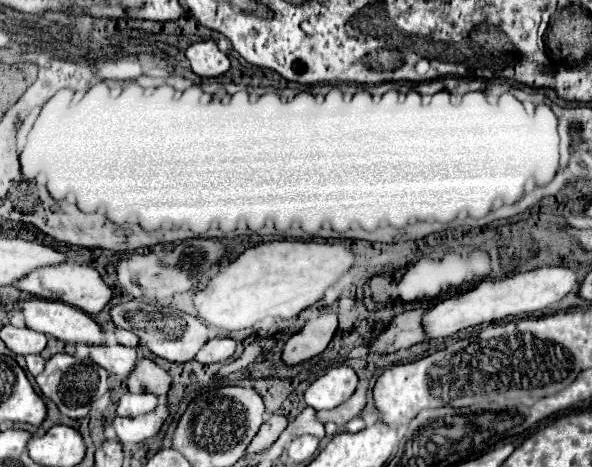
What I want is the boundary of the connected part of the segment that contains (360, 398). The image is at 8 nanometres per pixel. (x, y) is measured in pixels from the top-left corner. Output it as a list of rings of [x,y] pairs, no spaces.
[[[356,389],[356,393],[342,405],[338,405],[332,411],[318,411],[316,417],[320,417],[320,423],[326,425],[328,421],[336,423],[336,425],[346,425],[350,419],[354,419],[366,405],[366,389]]]

